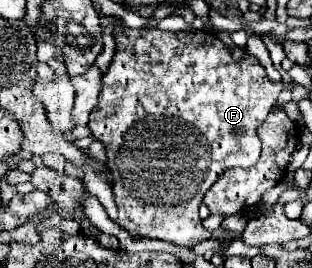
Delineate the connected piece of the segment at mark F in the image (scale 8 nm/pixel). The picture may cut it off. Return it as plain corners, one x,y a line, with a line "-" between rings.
120,21
114,23
114,29
116,55
102,79
98,105
90,115
88,127
92,137
106,147
106,167
112,175
118,225
132,235
192,247
212,235
198,217
204,193
226,169
252,167
258,161
260,139
256,129
272,111
286,85
270,81
264,67
252,55
236,61
230,47
216,33
130,29

